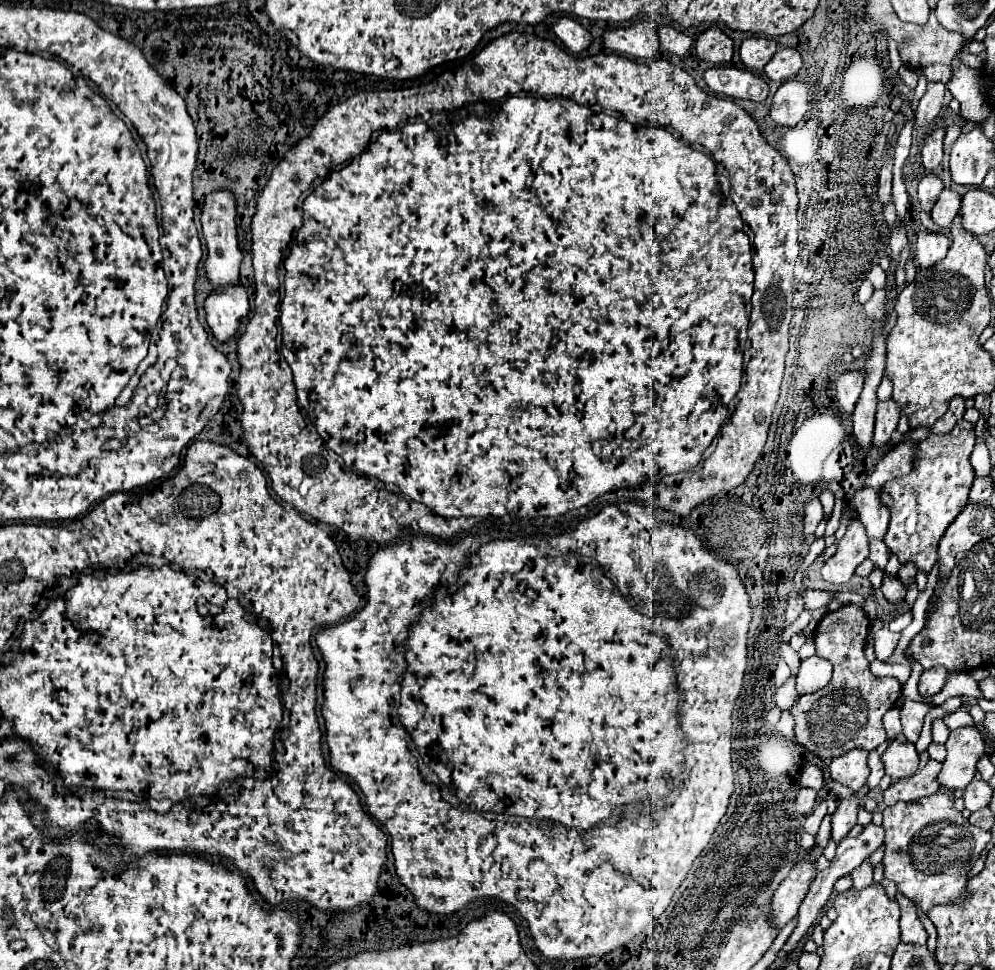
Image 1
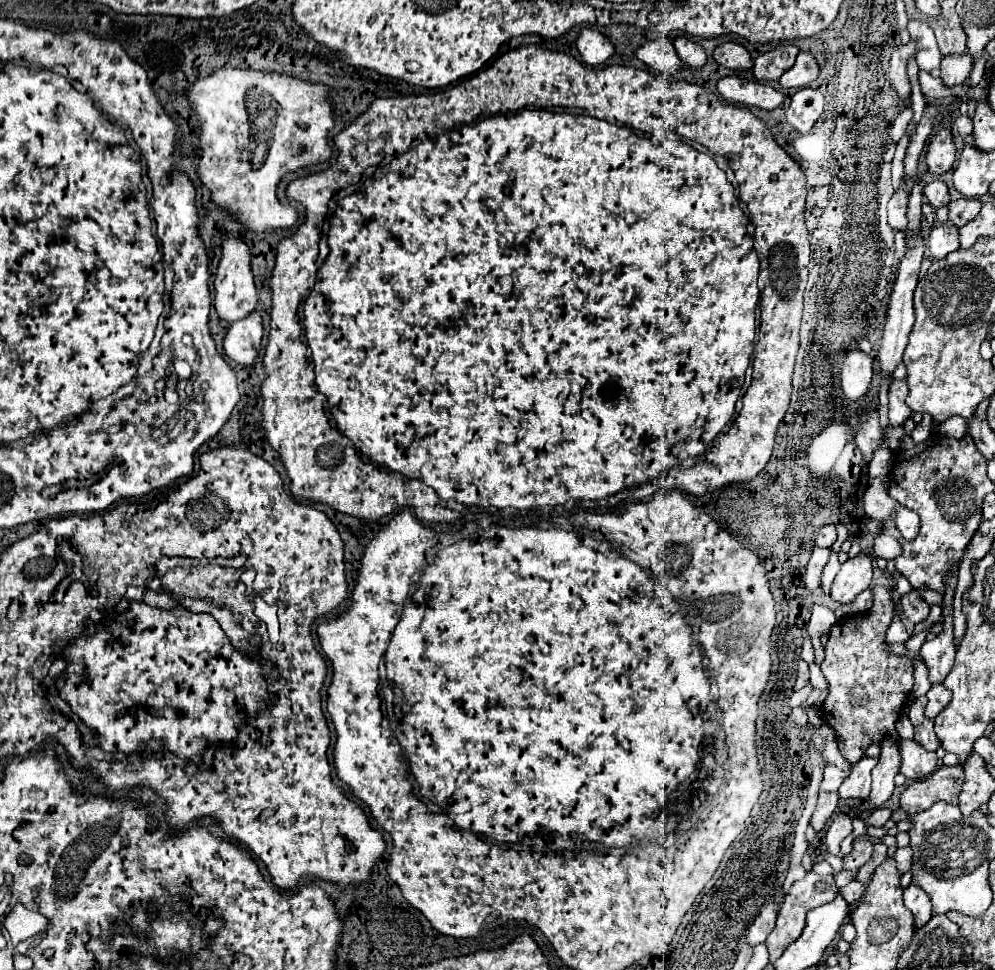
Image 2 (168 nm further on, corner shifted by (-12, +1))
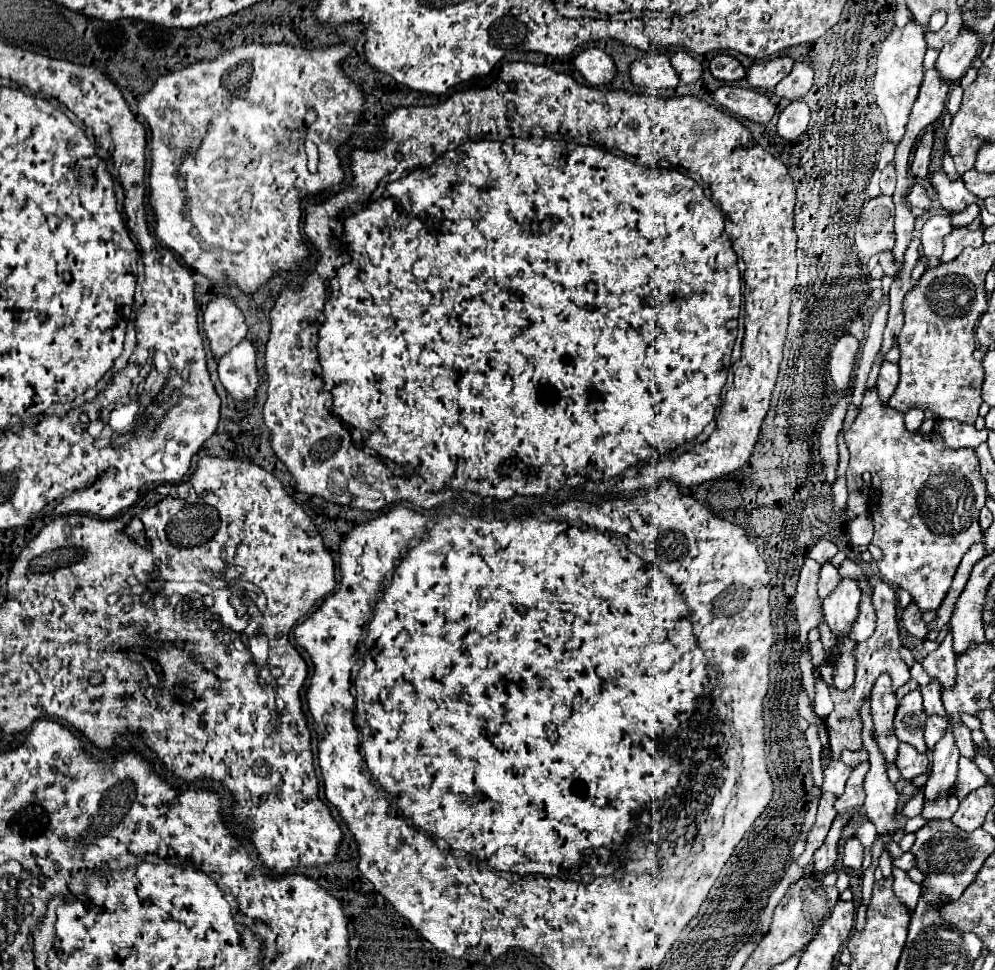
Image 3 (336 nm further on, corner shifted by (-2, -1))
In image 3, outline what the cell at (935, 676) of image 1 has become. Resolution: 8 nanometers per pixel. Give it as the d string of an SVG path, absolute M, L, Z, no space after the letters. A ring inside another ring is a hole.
M928 716L926 728L924 728L924 738L928 750L934 750L936 742L942 738L942 734L948 730L948 720L942 716Z

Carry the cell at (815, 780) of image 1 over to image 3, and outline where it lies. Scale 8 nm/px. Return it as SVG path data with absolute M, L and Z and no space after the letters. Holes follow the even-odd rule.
M842 760L840 762L830 762L830 766L824 770L822 790L840 796L844 792L844 786L846 786L846 780L848 780L850 772L852 772L852 766L844 764Z

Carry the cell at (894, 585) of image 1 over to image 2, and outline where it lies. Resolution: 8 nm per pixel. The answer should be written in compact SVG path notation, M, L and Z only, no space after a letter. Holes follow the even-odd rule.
M908 592L902 596L900 600L902 604L902 610L904 610L904 616L912 622L912 624L918 624L922 620L926 620L928 612L930 612L930 606L920 598L920 594L916 592Z

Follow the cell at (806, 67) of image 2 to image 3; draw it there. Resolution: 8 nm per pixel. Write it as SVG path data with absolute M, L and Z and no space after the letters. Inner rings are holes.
M796 62L792 72L776 86L776 94L786 100L800 100L812 88L812 74L808 64Z

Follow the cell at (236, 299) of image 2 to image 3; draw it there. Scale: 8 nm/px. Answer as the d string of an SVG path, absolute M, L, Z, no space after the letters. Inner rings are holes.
M214 296L204 312L204 332L214 358L222 358L248 336L248 326L232 298Z

